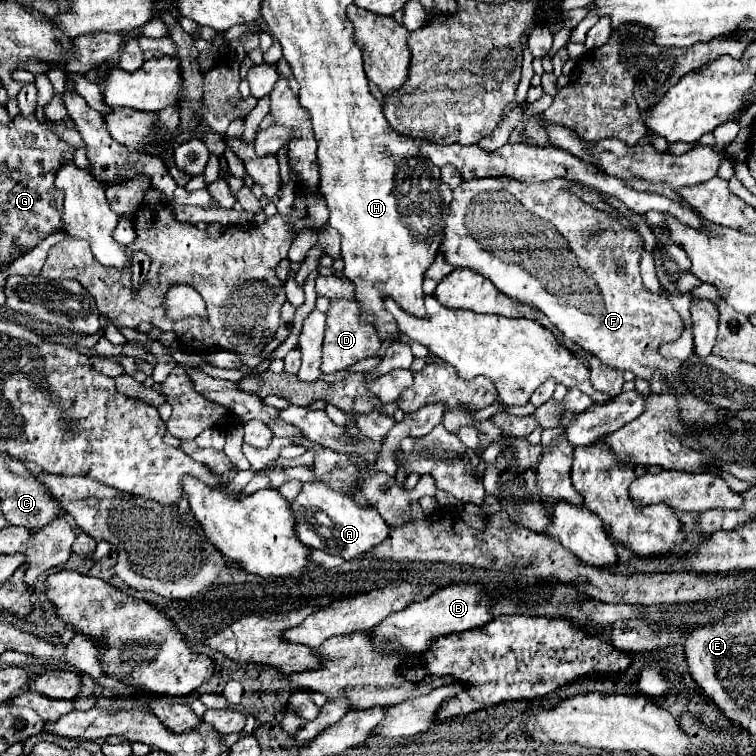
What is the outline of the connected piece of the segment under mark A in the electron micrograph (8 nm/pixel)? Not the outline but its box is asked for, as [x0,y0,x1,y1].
[290,478,388,560]

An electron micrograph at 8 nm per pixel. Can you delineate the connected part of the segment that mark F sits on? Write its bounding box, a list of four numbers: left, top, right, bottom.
[438,178,684,380]

